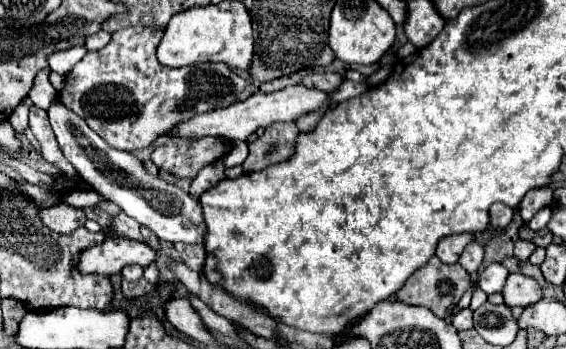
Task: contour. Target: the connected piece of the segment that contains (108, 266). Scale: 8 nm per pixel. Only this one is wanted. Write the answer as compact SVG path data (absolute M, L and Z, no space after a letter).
M108 236L102 244L82 250L78 260L78 270L82 274L102 274L112 276L120 274L128 264L148 266L156 258L156 252L150 250L144 242L136 242L122 236Z

